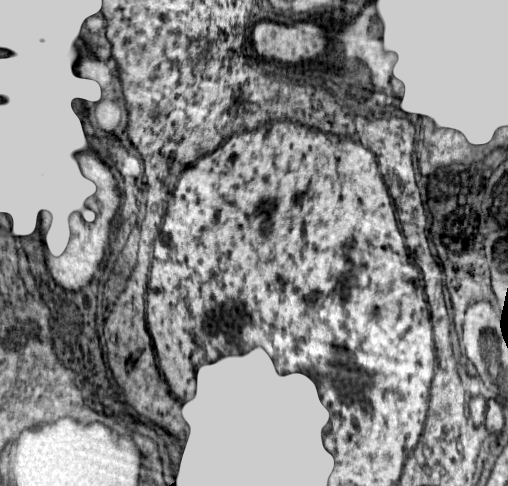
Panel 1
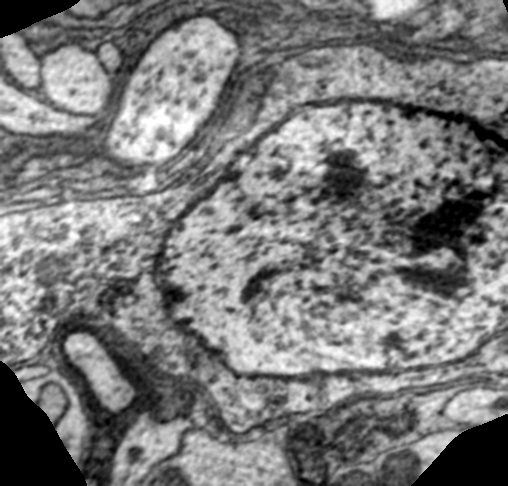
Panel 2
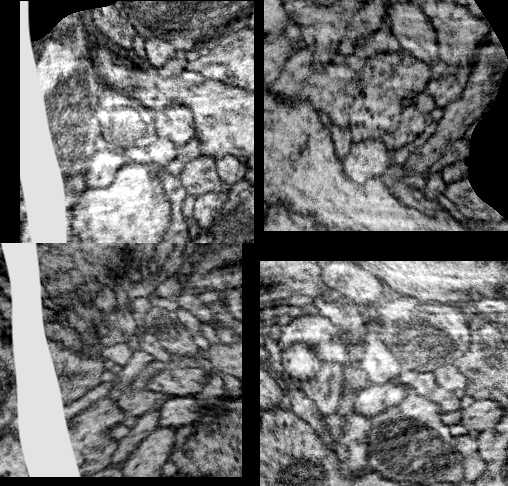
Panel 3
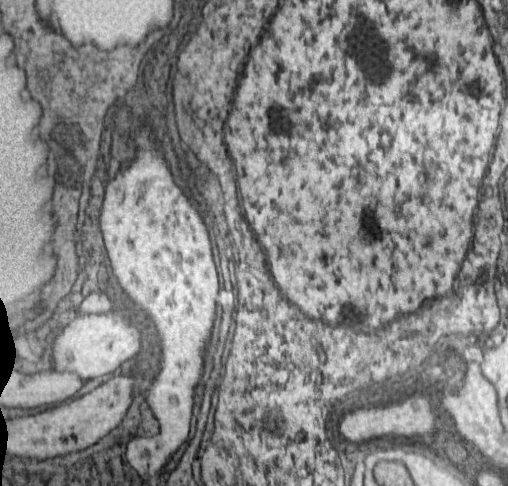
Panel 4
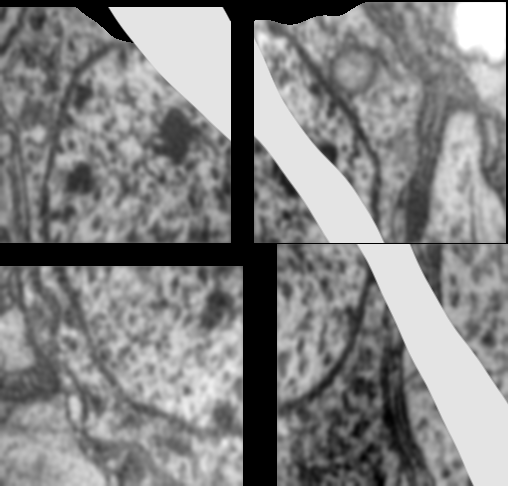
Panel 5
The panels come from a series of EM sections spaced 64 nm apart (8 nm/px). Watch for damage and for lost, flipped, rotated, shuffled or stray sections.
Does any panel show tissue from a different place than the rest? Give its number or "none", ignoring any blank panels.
3

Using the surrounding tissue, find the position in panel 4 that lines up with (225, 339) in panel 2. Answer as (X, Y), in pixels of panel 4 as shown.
(416, 292)

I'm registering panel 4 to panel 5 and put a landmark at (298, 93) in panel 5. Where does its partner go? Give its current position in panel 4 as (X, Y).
(298, 43)

